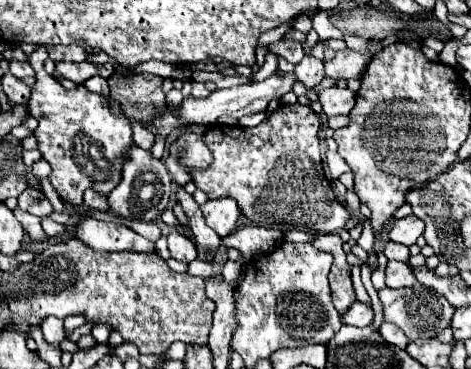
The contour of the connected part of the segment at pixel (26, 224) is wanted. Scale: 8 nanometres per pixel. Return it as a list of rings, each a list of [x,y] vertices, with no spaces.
[[[19,208],[15,210],[15,216],[17,216],[17,220],[23,224],[23,228],[25,228],[27,236],[29,236],[29,240],[31,240],[33,244],[43,244],[43,242],[47,242],[47,234],[45,234],[43,228],[41,228],[41,218],[37,218],[37,216],[33,216],[33,214],[27,214],[27,212],[21,212]]]

